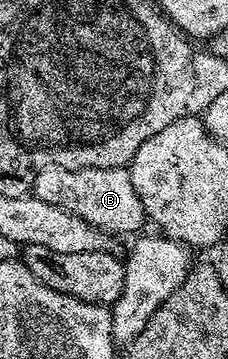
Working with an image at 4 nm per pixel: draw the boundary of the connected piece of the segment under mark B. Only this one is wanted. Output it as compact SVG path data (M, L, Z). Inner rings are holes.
M52 165L43 167L35 179L32 196L52 205L63 207L69 213L77 213L85 221L102 230L136 234L141 224L146 224L145 207L133 185L128 168L117 169L68 169Z

